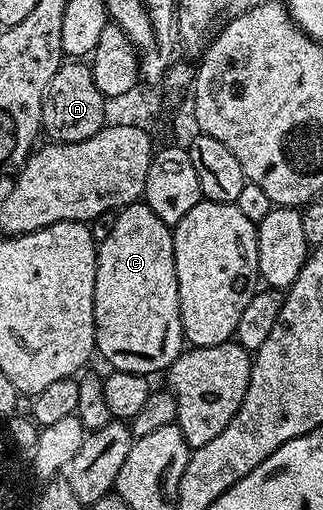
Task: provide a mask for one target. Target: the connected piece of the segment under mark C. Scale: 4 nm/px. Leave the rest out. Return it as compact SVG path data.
M140 201L130 203L128 207L122 208L115 215L115 223L109 229L109 237L105 237L98 244L95 257L95 296L93 297L93 309L95 310L95 346L98 354L104 355L112 364L116 371L128 371L148 377L154 376L154 371L166 372L171 366L171 362L184 350L185 340L183 337L183 326L181 325L181 313L179 312L179 290L177 289L177 269L175 268L175 258L173 257L173 231L153 209L149 209L146 202Z

